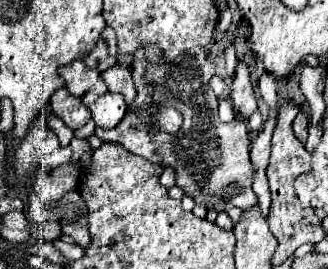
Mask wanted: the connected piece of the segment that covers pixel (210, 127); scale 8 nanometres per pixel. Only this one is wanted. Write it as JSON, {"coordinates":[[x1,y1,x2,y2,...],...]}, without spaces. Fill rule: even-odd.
{"coordinates":[[203,50,195,54,187,52,169,64,151,64,147,66,143,80,153,88,155,106,171,106,183,114,183,126,171,134,165,130,151,130,147,118,151,110,127,110,123,122,113,130,97,128,97,136,107,142,119,142,127,152,147,158,149,162,159,162,175,170,175,184,183,190,185,196,197,200,217,200,209,204,207,210,225,212,225,206,237,206,243,212,251,210,257,204,257,196,251,190,253,168,249,162,249,132,247,122,235,118,229,124,219,122,217,116,217,96,209,88,209,78,213,76,213,64,205,58]]}

